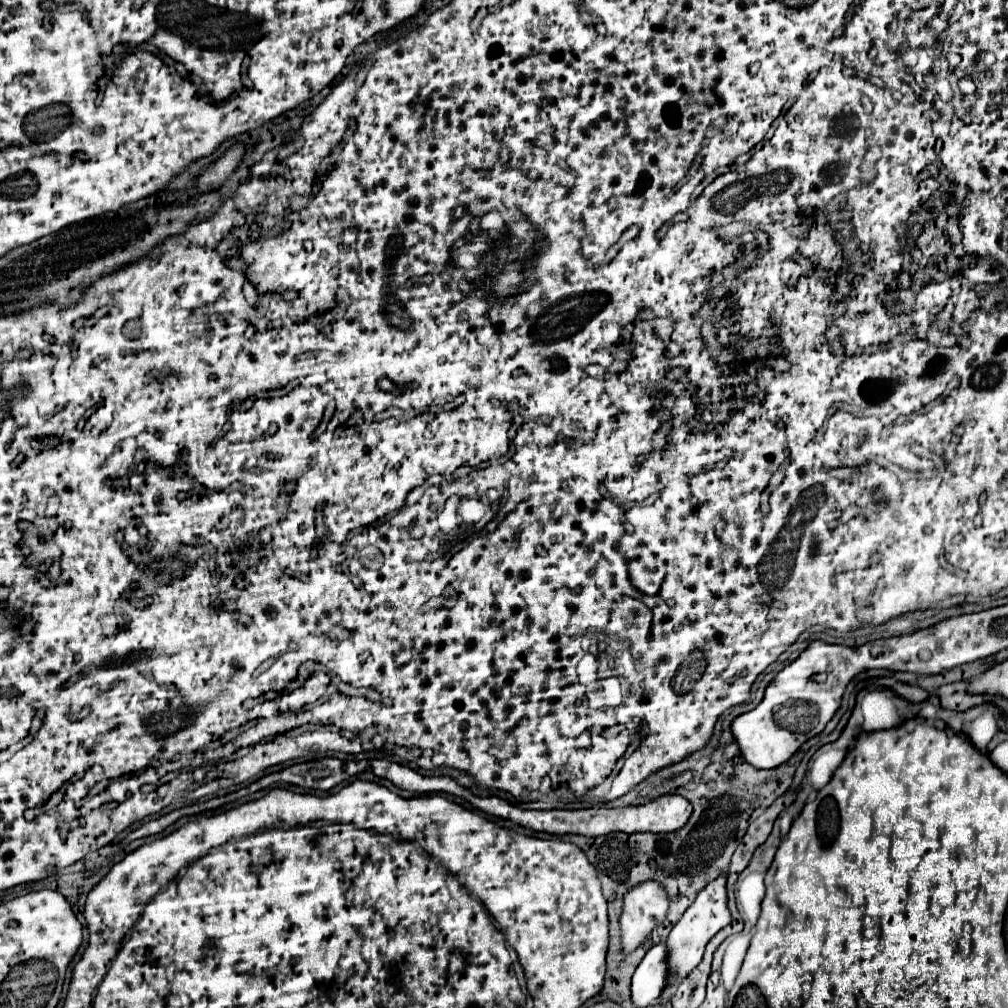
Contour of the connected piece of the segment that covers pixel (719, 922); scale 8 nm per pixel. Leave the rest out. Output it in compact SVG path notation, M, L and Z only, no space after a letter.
M721 874L717 880L713 880L709 886L705 886L695 902L687 908L687 912L681 916L681 920L675 924L675 928L671 930L669 938L667 938L667 966L669 966L669 976L667 976L667 986L663 988L661 996L657 998L659 1002L669 1002L673 996L673 986L679 984L683 978L687 978L687 974L691 974L691 970L701 962L703 958L703 950L707 946L707 942L731 922L731 914L727 910L727 892L725 892L725 876Z

